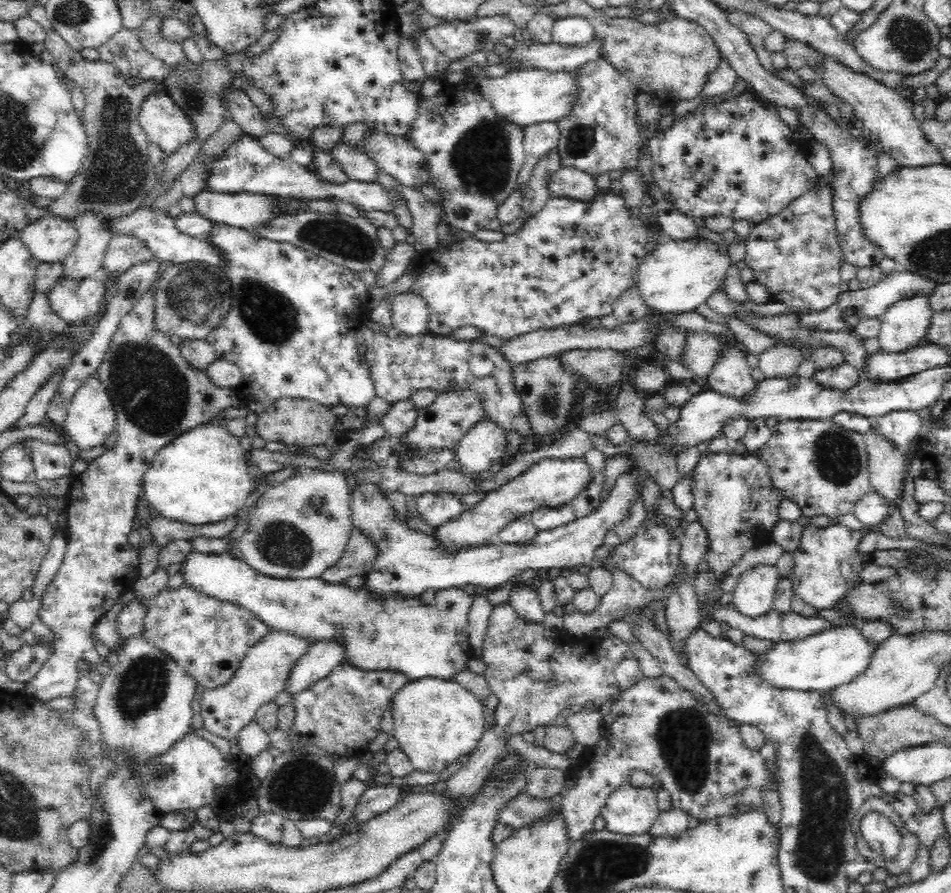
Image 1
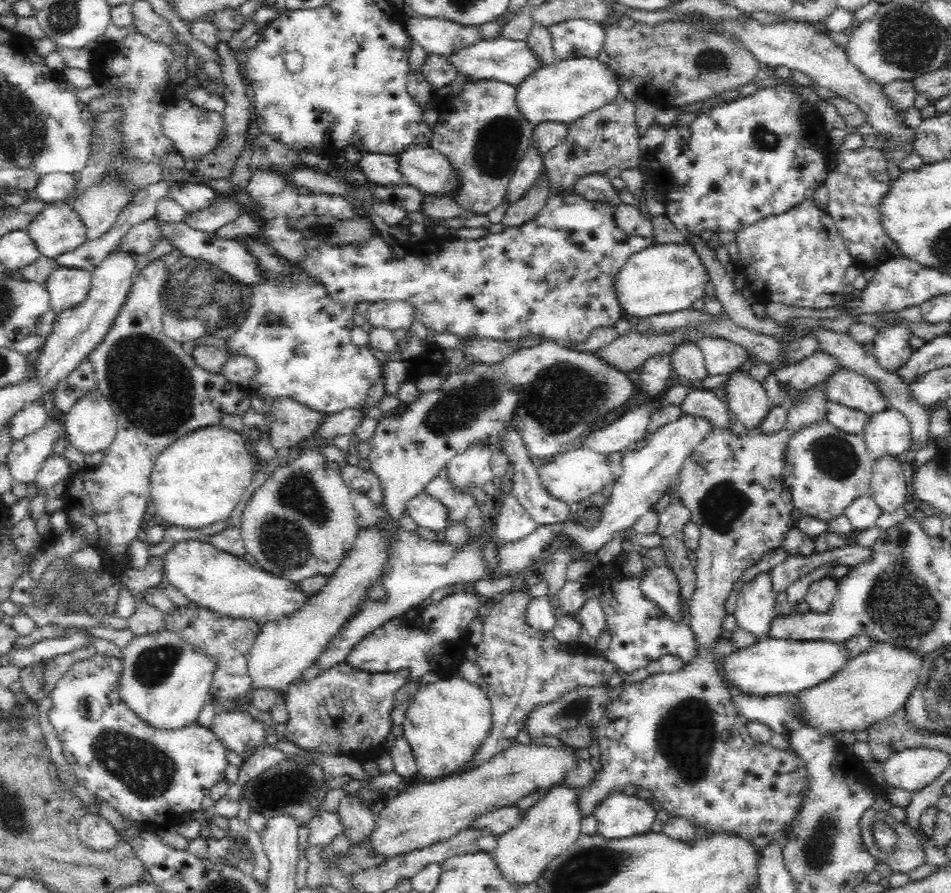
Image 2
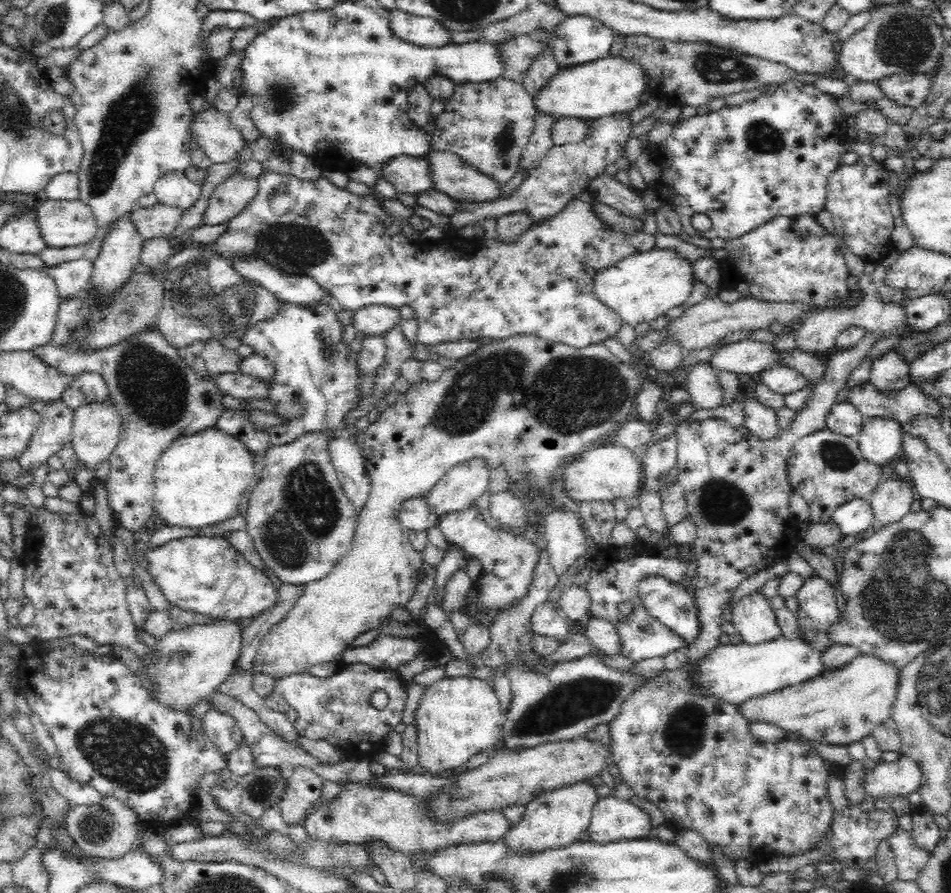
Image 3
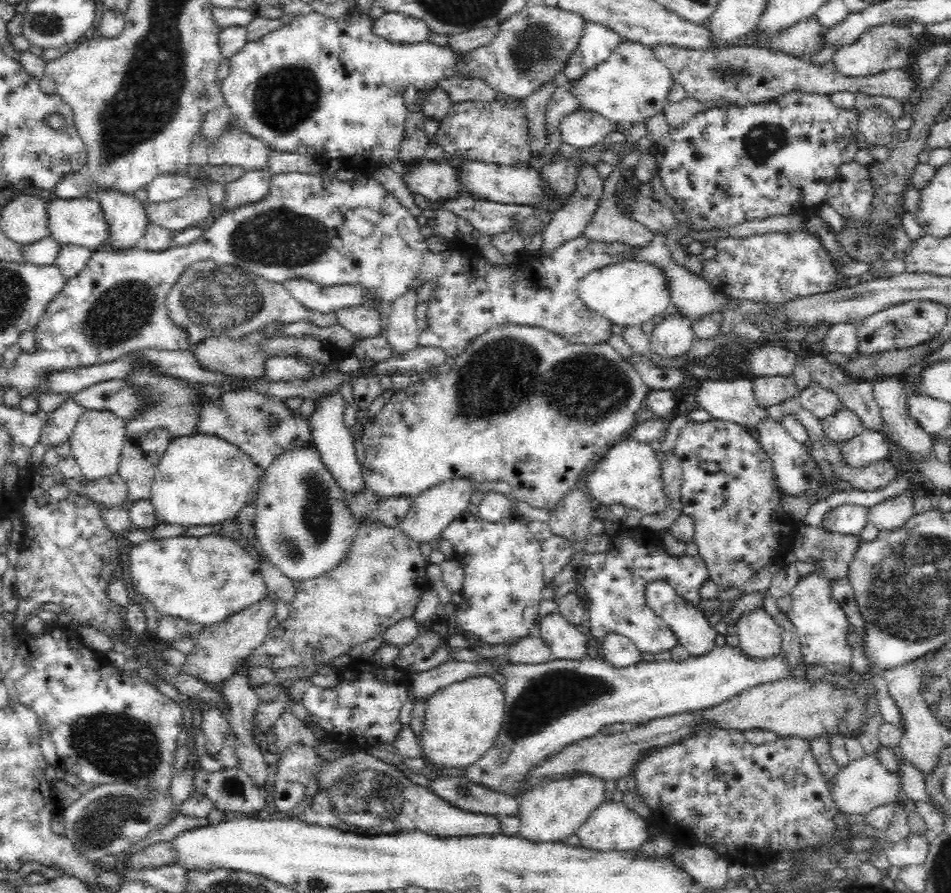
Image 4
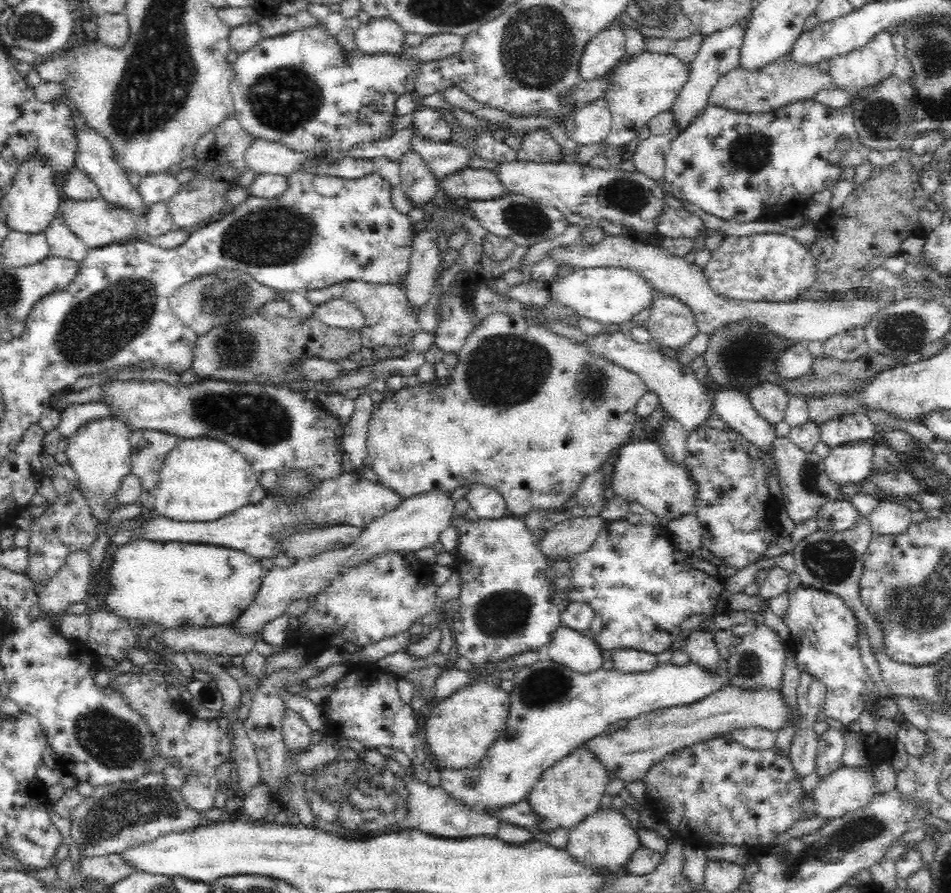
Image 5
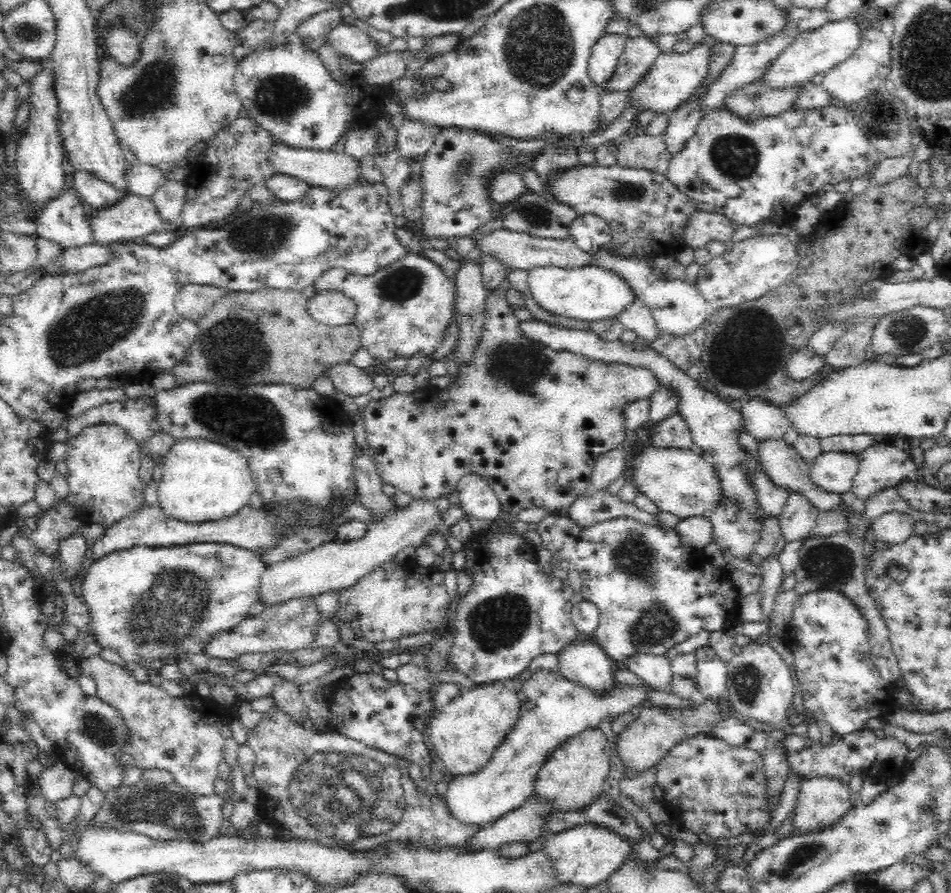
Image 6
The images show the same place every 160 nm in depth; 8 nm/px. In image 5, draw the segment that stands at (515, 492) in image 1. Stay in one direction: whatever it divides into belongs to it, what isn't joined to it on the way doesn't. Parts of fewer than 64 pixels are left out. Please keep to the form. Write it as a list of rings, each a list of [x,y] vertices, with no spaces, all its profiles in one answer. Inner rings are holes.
[[[654,441],[627,442],[619,450],[618,459],[611,468],[609,494],[619,496],[630,503],[639,503],[659,518],[677,520],[694,512],[699,502],[699,487],[689,466],[671,462],[662,447]]]

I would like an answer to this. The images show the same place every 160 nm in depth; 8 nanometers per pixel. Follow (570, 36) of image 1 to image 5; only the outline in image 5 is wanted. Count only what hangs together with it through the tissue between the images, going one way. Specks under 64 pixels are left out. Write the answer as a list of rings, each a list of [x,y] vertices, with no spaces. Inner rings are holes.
[[[617,23],[602,31],[588,42],[584,50],[578,68],[581,80],[596,80],[616,68],[626,56],[626,37]]]

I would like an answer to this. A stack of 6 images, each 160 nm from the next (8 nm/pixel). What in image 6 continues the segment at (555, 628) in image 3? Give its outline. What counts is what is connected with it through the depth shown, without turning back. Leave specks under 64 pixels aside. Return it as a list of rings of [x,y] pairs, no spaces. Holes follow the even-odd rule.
[[[581,637],[558,652],[561,676],[576,686],[587,688],[594,696],[608,696],[616,690],[618,682],[614,680],[610,657],[592,639]]]

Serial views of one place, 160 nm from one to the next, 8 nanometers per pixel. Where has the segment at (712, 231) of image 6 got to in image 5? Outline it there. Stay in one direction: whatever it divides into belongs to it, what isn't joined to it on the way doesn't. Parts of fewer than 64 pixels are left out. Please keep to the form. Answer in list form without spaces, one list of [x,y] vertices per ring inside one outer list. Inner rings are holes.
[[[683,207],[664,208],[664,214],[658,218],[658,234],[662,238],[686,238],[686,240],[696,240],[700,236],[704,236],[708,228],[706,227],[706,222],[684,210]]]

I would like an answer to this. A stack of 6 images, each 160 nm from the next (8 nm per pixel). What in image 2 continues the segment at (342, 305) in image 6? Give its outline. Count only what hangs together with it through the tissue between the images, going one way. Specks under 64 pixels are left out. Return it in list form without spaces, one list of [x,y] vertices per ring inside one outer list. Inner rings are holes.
[[[380,301],[371,304],[364,314],[372,328],[385,328],[397,334],[409,334],[415,320],[414,309],[407,302]]]

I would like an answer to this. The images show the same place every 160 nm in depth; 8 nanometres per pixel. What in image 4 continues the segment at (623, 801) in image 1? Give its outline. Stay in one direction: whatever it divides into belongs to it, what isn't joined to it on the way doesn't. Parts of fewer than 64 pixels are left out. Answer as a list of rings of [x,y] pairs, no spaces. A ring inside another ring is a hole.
[[[606,800],[576,830],[580,847],[594,852],[630,852],[637,851],[649,840],[645,819],[635,813],[621,801]]]

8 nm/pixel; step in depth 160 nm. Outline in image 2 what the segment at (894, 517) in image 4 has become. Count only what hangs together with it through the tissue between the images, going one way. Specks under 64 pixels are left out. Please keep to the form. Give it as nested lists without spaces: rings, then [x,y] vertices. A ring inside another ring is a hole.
[[[886,456],[875,460],[870,496],[884,514],[892,514],[908,502],[909,476],[898,458]]]

